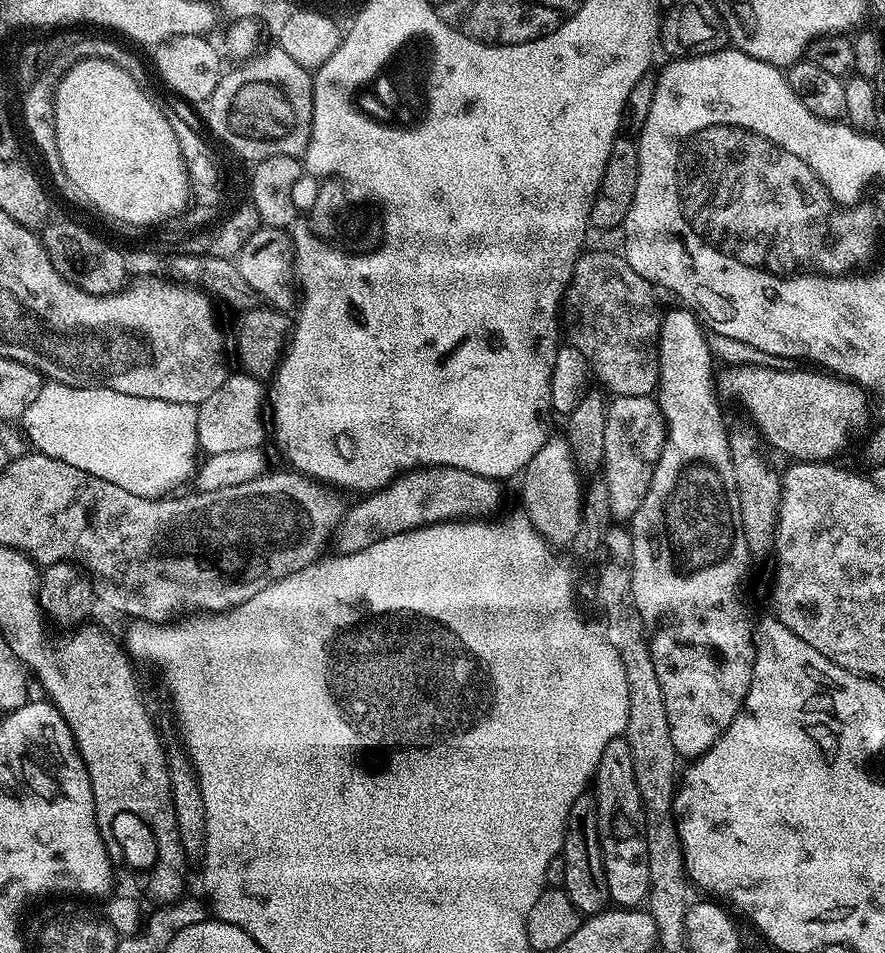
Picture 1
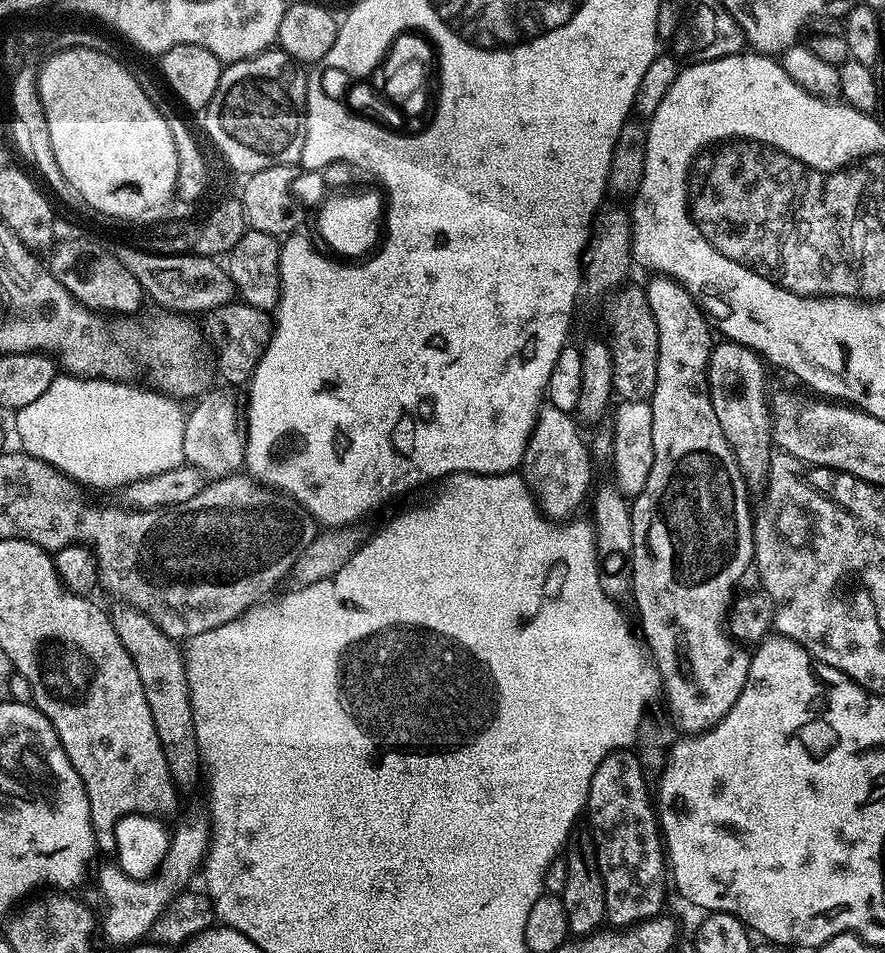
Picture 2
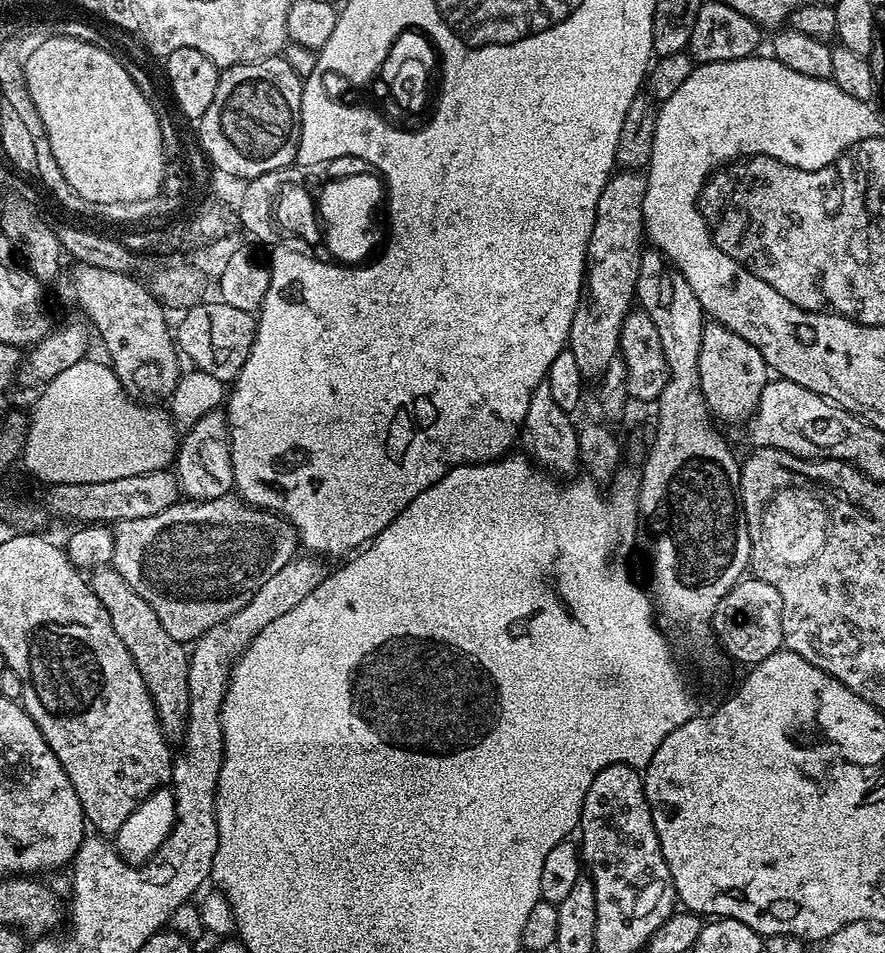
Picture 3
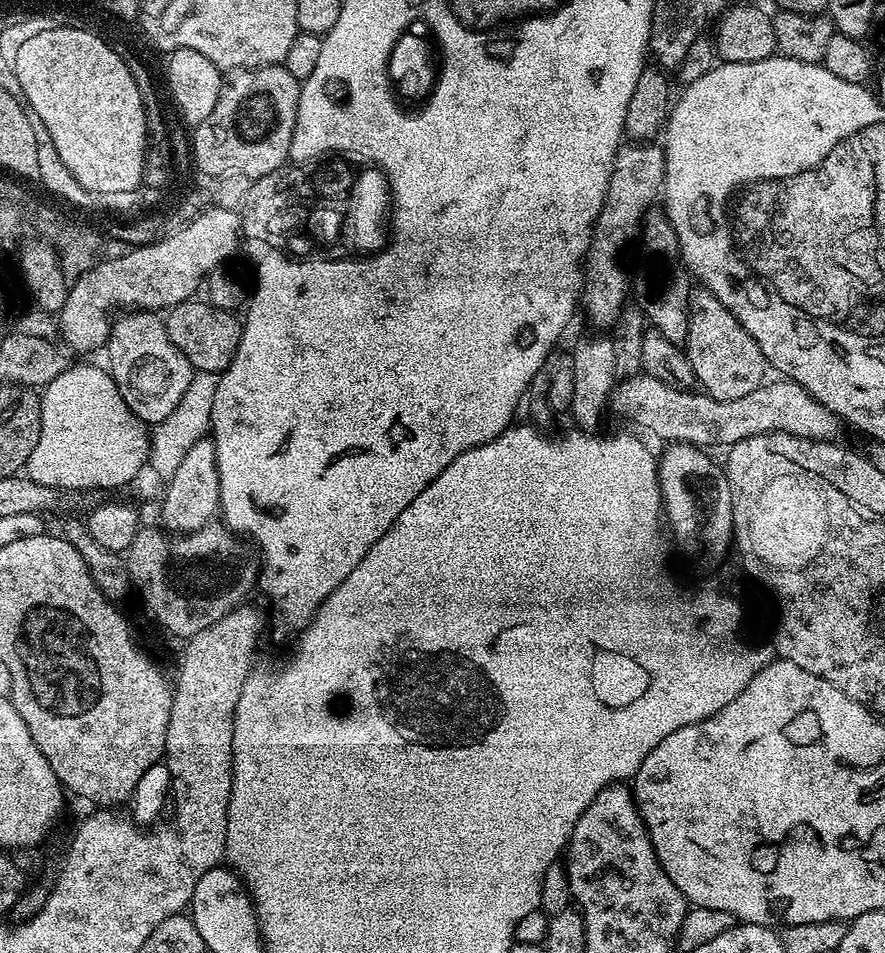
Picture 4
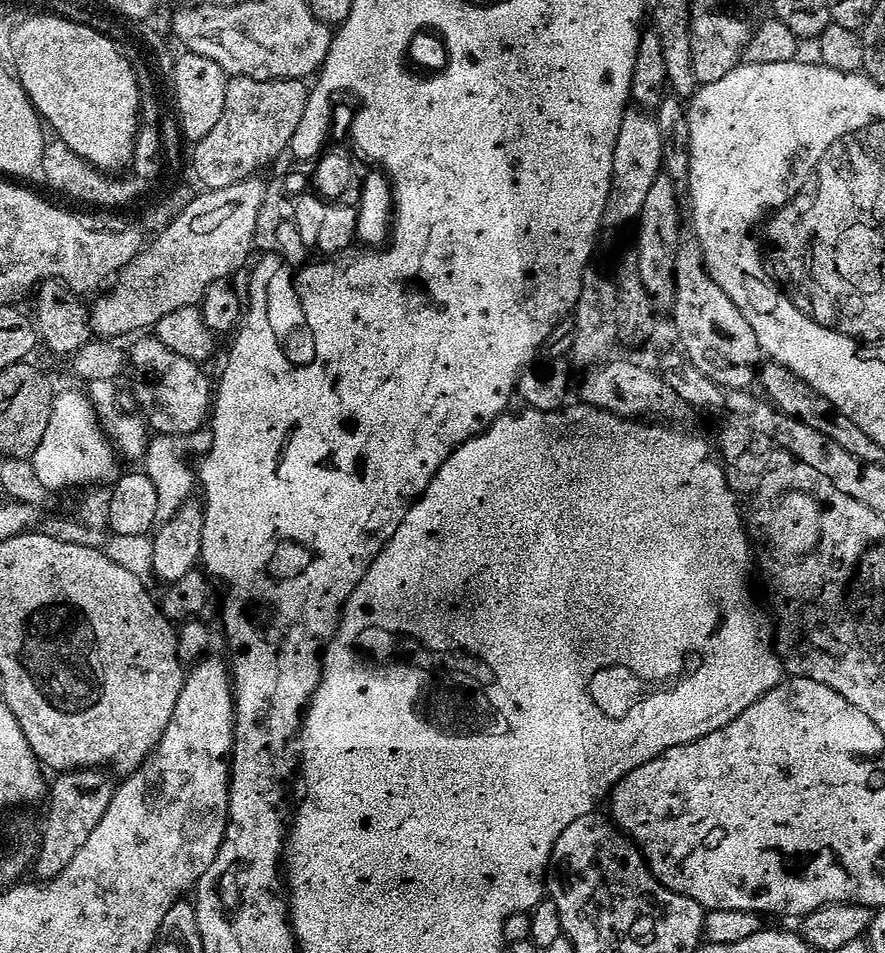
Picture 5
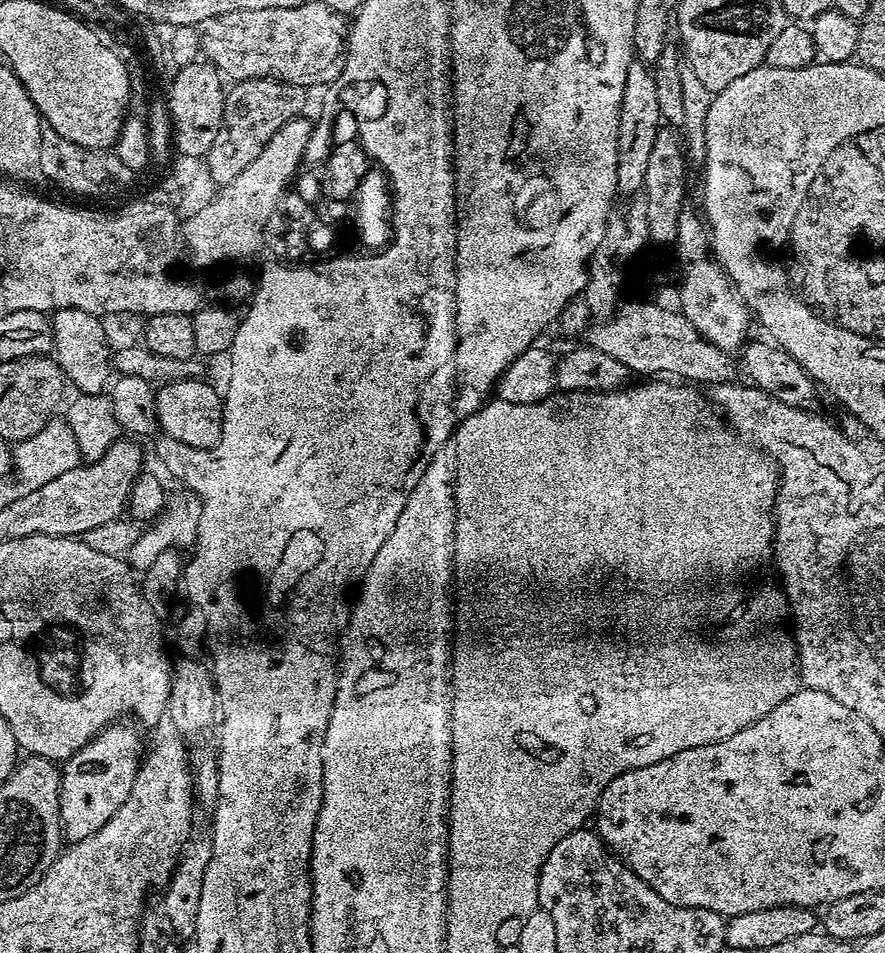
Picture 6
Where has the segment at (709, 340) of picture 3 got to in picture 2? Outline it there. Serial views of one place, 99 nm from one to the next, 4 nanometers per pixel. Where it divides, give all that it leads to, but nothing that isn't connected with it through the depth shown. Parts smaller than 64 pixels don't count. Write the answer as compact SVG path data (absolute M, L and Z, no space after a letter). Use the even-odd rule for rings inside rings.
M731 342L717 343L708 359L708 393L714 414L738 462L744 485L752 494L765 491L774 455L770 400L768 404L764 397L764 368L766 369L765 361L751 348Z

